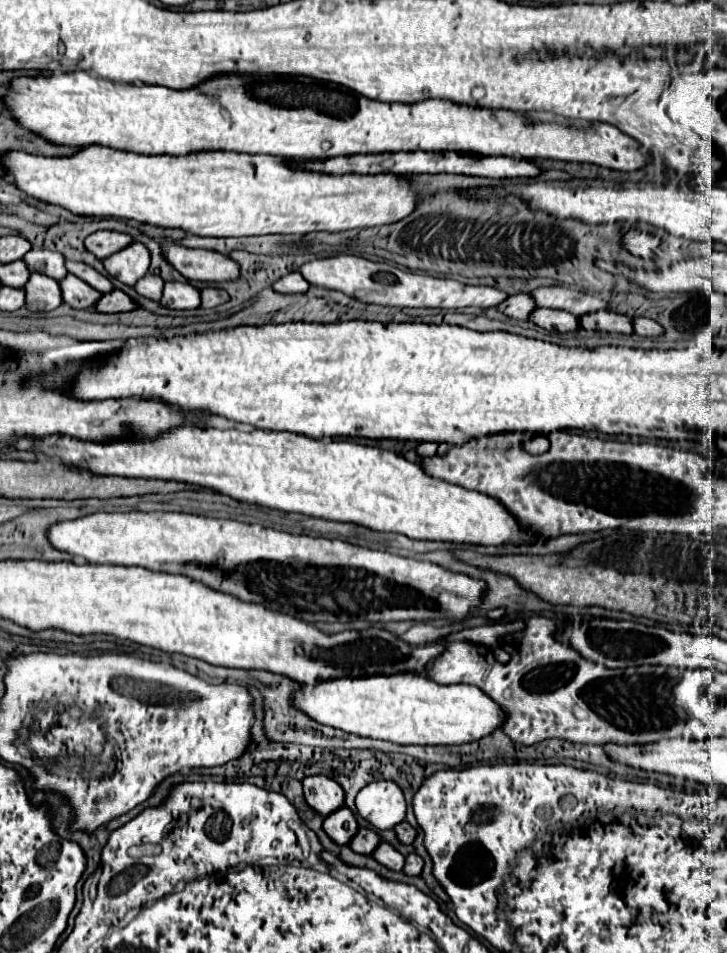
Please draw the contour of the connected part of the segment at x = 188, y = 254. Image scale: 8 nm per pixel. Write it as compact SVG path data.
M166 245L164 255L186 279L196 281L234 281L238 279L240 265L228 255L208 249L188 249L182 245Z

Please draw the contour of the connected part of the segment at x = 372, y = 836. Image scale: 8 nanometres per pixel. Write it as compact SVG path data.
M360 827L358 833L352 837L352 841L348 843L348 847L350 847L352 851L356 851L356 853L370 855L370 853L376 849L378 843L380 843L380 837L378 837L376 831L366 829L366 827Z

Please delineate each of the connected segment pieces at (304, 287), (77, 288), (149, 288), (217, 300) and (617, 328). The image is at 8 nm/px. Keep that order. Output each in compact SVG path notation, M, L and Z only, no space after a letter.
M294 271L294 273L278 279L272 285L272 289L278 293L306 293L310 289L310 283L302 277L300 271Z
M66 275L60 281L60 289L62 289L62 299L64 303L68 303L74 309L86 309L98 303L98 299L102 297L96 289L92 289L88 283L84 283L82 279L74 277L74 275Z
M146 273L144 277L142 277L142 281L138 281L136 285L134 285L134 289L140 293L140 295L144 295L144 297L148 297L148 299L160 299L162 297L162 289L164 289L164 281L162 281L162 277L158 277L158 275L152 275L152 273Z
M206 287L202 289L202 305L204 309L210 309L210 307L216 307L216 305L222 305L230 299L230 295L224 291L224 289L216 289L216 287Z
M598 311L598 313L588 313L586 317L580 317L580 325L584 329L592 331L606 331L606 333L634 333L632 317L620 315L614 311Z

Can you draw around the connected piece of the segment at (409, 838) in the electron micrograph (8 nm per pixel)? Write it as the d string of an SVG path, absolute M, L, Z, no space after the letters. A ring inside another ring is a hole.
M408 821L398 823L398 825L394 827L394 831L396 831L398 839L400 839L402 843L406 843L406 845L410 845L410 843L416 839L416 831L414 831L414 827L412 827Z

